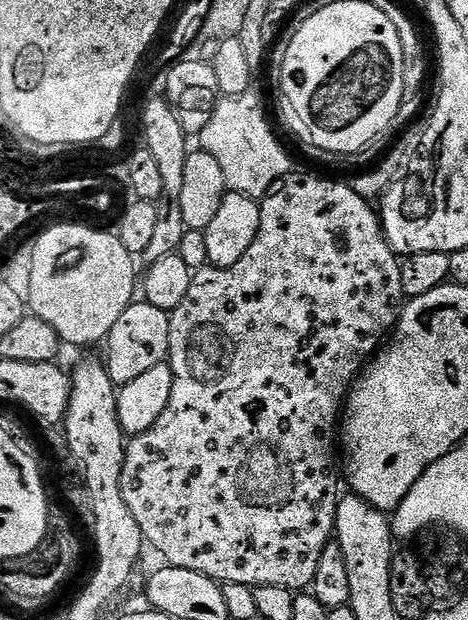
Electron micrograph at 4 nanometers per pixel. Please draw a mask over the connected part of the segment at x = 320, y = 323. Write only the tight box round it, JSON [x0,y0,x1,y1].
[121,172,407,590]

